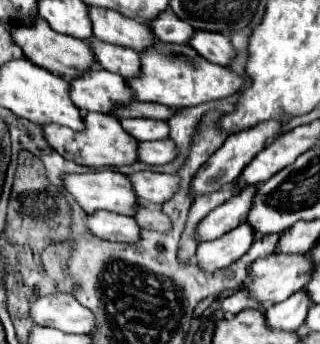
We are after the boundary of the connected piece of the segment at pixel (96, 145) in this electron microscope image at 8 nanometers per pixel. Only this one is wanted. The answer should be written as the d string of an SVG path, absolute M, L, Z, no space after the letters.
M90 112L84 116L86 130L74 132L66 126L44 126L44 136L48 138L48 144L64 158L90 166L90 168L110 168L110 166L126 166L138 162L138 140L132 138L120 124L120 120L114 114L98 114Z

